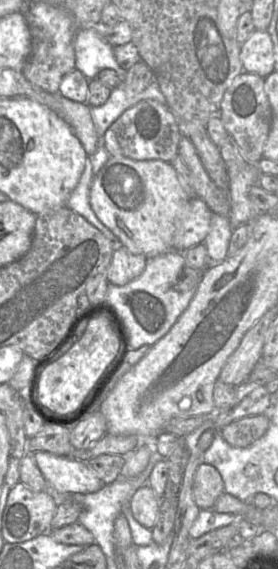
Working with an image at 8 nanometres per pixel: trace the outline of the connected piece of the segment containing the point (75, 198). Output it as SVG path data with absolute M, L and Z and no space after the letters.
M87 156L82 176L77 186L70 194L65 206L84 217L89 223L100 230L104 236L114 244L114 246L119 247L121 245L118 238L97 218L91 208L90 188L93 182L93 178L94 174L92 171L92 164Z

